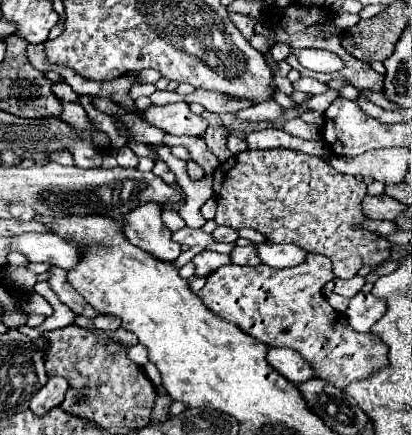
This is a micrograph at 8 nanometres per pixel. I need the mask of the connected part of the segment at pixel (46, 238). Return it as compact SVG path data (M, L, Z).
M23 233L11 237L9 251L23 253L29 261L43 261L61 269L71 269L79 261L79 249L53 233Z

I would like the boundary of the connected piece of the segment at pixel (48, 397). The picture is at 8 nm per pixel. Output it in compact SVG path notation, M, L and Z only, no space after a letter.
M49 377L47 383L41 387L41 391L33 395L29 409L35 415L43 415L51 407L61 405L61 401L65 399L65 393L67 393L67 381L65 381L65 377Z

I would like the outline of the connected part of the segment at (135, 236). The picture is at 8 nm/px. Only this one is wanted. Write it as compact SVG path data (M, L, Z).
M149 203L133 209L123 217L125 235L131 243L147 251L161 261L175 261L181 253L181 245L171 239L171 231L161 221L163 205Z

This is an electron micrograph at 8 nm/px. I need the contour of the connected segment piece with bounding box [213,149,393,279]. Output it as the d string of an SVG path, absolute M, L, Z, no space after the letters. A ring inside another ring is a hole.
M265 149L265 151L243 151L229 161L221 163L213 173L213 191L217 197L217 225L233 229L249 227L265 235L269 243L293 243L305 251L321 253L331 259L333 273L339 279L351 279L363 265L377 267L389 259L393 243L385 237L363 229L367 215L363 213L363 199L367 197L367 185L357 181L353 175L335 171L325 159L311 157L293 149Z

